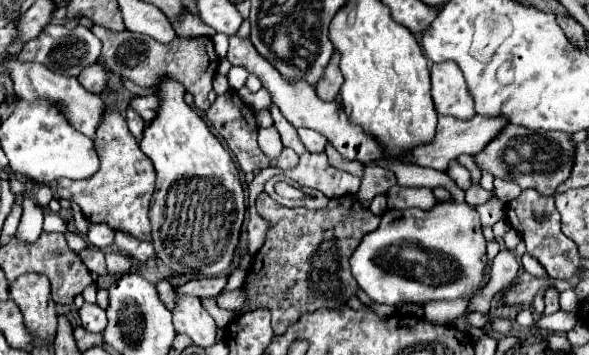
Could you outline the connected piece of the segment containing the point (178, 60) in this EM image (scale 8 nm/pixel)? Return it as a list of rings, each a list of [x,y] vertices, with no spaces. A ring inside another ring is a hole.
[[[94,24],[92,32],[102,40],[102,56],[106,58],[106,68],[122,78],[130,78],[134,84],[142,88],[152,88],[158,80],[174,78],[182,82],[182,86],[194,96],[194,104],[200,110],[208,110],[208,92],[212,90],[212,80],[218,68],[218,54],[214,52],[214,44],[210,38],[176,38],[168,44],[160,44],[150,36],[136,32],[112,32],[104,26]]]

